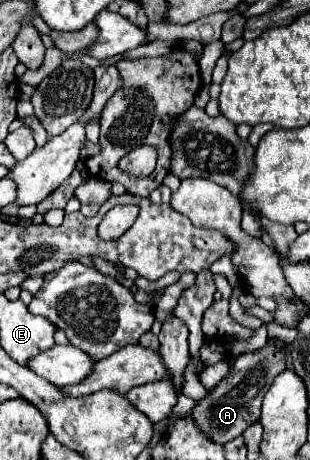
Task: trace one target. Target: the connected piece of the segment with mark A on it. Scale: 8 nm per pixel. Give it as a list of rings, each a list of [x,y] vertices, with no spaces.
[[[269,339],[261,351],[243,355],[233,363],[227,377],[213,389],[209,389],[209,395],[191,409],[189,417],[199,425],[199,429],[207,435],[207,439],[211,439],[213,443],[227,443],[239,437],[251,423],[259,421],[261,401],[269,391],[269,387],[273,385],[273,379],[285,369],[283,357],[285,349],[277,351],[273,341]]]

